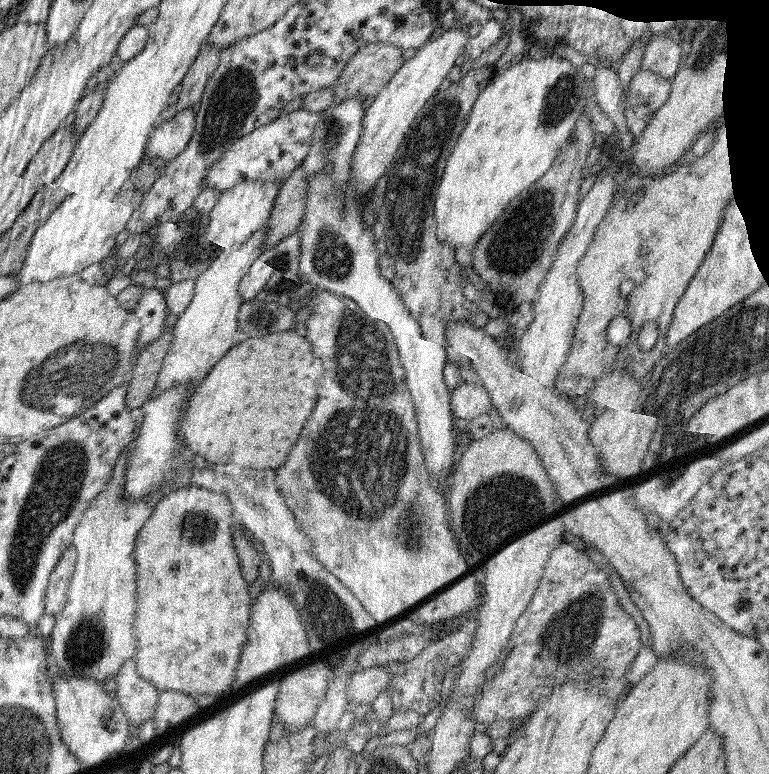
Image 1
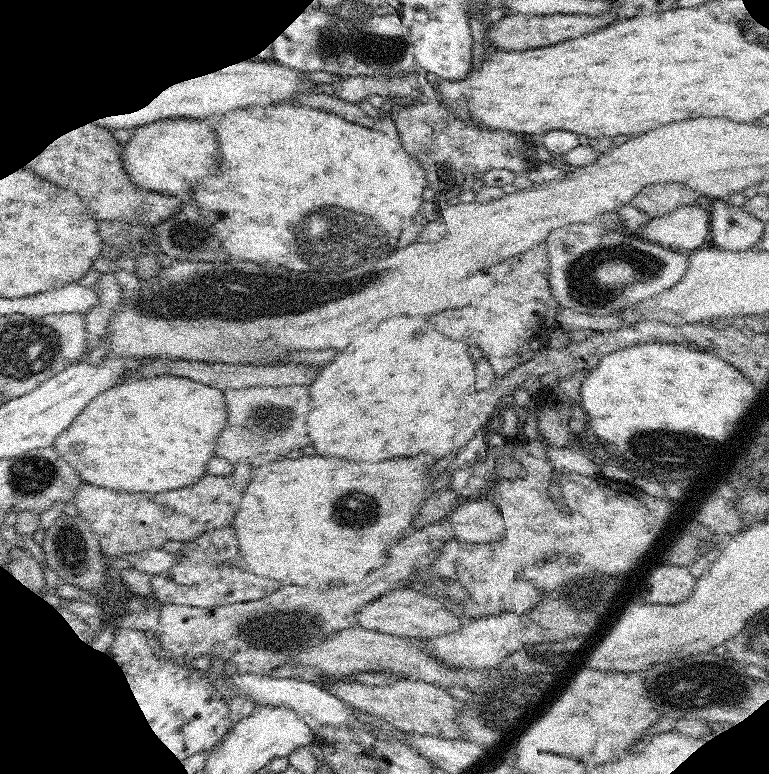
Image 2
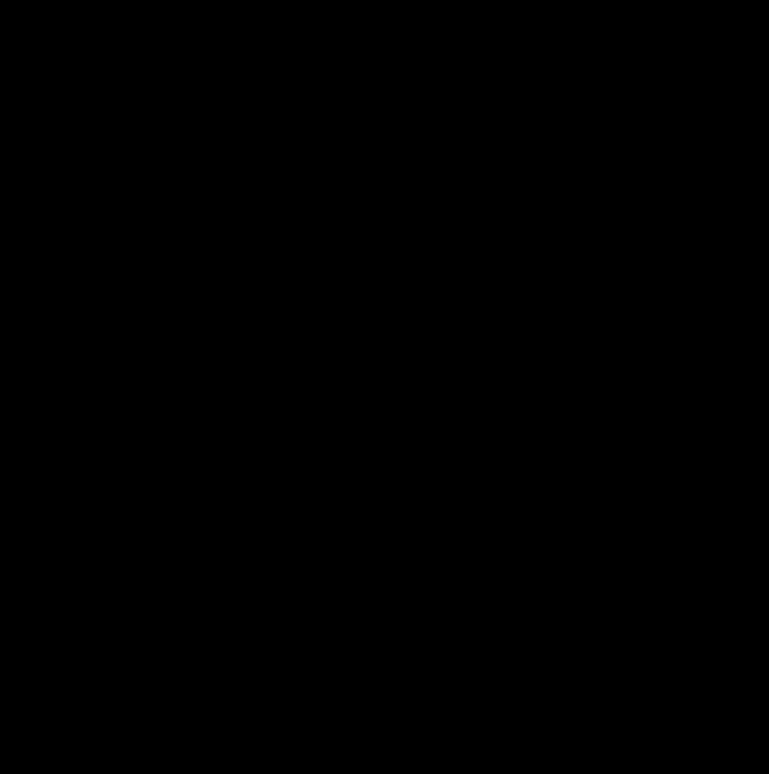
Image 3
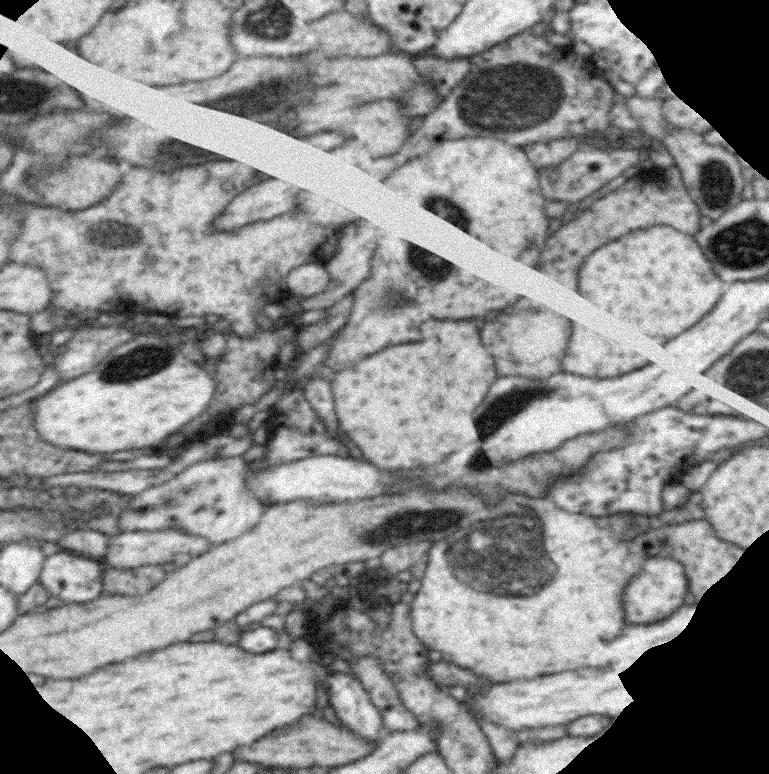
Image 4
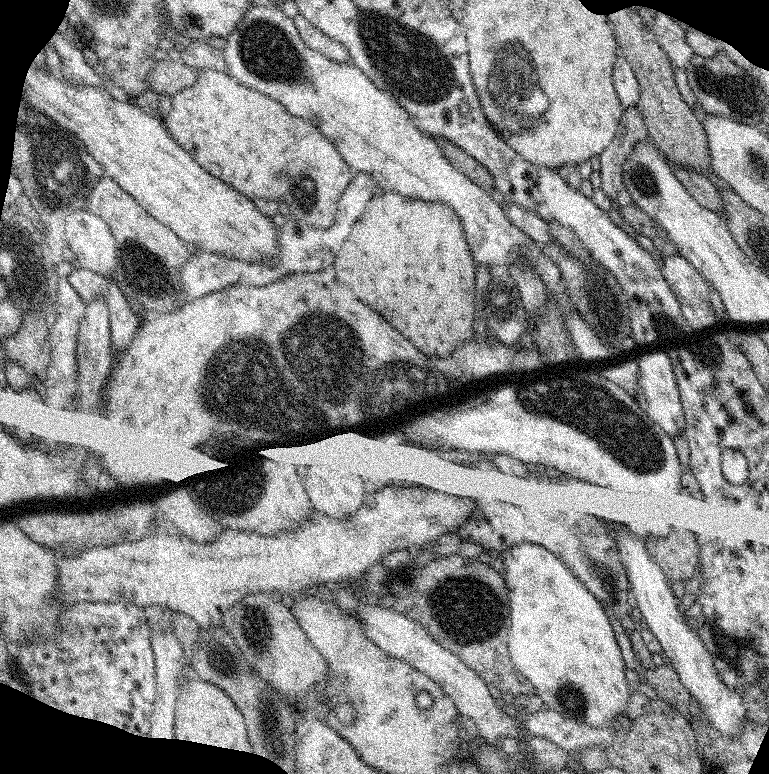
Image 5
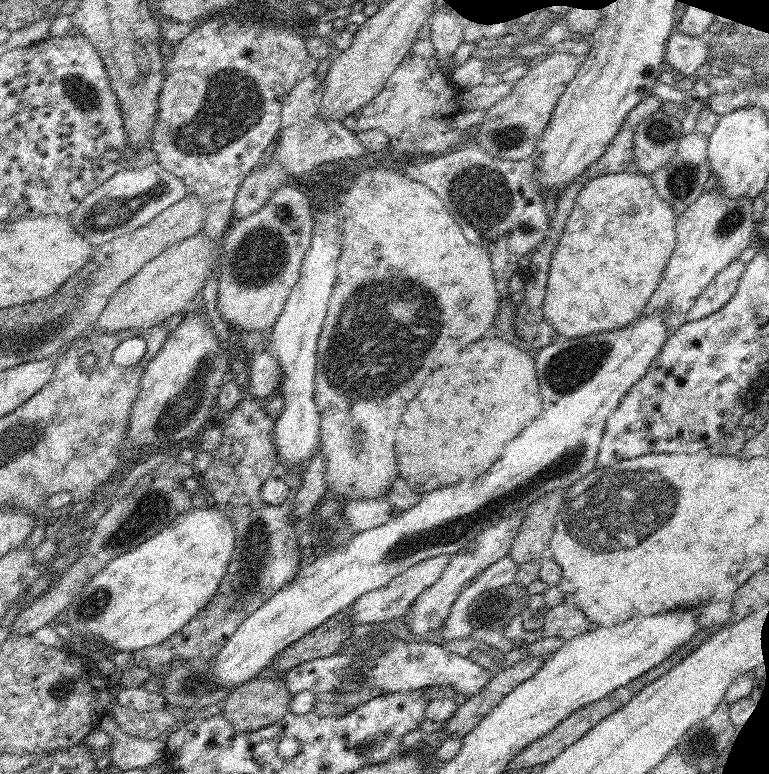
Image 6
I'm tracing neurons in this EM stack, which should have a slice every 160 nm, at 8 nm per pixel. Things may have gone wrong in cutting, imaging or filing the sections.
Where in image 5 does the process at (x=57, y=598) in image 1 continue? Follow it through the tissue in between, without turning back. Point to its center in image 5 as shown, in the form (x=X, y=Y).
(x=320, y=42)

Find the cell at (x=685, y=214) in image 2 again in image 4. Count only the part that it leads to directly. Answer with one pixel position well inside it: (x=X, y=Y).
(x=125, y=549)

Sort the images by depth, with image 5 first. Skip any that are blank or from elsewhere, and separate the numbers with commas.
5, 1, 6, 4, 2

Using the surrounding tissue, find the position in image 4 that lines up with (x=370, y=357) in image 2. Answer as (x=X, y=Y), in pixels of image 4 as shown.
(x=445, y=435)

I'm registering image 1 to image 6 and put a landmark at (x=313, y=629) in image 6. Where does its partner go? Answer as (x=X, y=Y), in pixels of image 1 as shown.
(x=331, y=177)

